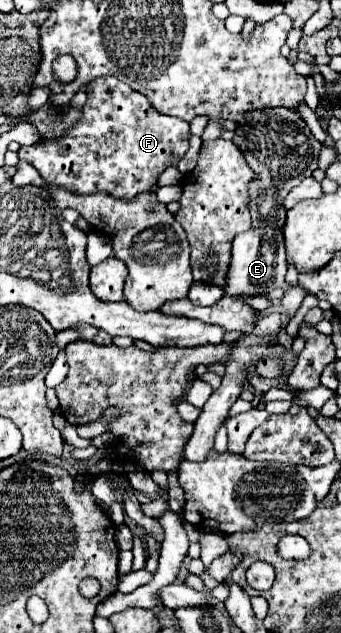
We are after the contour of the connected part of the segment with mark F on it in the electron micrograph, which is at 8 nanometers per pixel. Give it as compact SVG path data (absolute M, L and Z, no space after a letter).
M98 77L88 83L86 93L88 101L82 109L82 119L72 129L68 129L64 137L60 137L58 141L42 141L30 147L20 147L18 151L20 161L36 167L50 185L64 187L66 191L78 191L80 195L106 191L114 197L128 199L136 193L148 191L158 181L160 173L170 165L178 165L178 161L188 151L190 125L178 117L156 113L152 105L148 105L146 97L132 91L124 81L116 77Z

